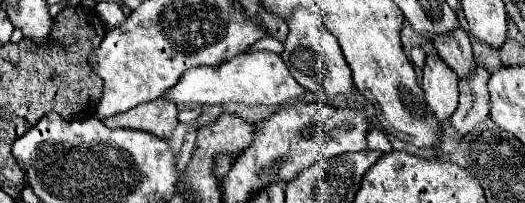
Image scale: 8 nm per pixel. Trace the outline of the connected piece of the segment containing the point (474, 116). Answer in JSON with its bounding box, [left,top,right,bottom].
[451,65,491,137]

